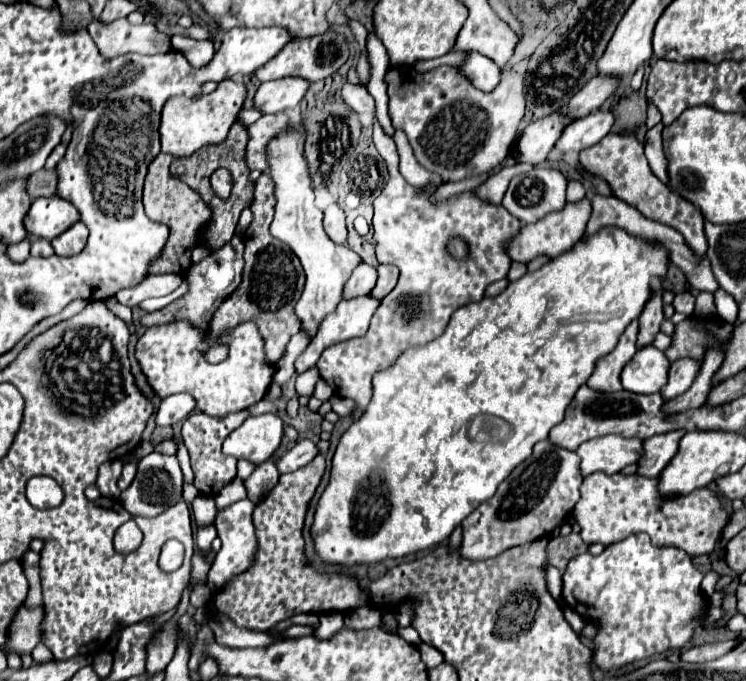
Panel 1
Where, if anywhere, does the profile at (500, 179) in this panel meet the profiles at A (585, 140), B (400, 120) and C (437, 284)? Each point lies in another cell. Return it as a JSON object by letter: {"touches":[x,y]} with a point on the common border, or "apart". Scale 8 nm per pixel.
{"A":"apart","B":{"touches":[496,169]},"C":{"touches":[485,200]}}

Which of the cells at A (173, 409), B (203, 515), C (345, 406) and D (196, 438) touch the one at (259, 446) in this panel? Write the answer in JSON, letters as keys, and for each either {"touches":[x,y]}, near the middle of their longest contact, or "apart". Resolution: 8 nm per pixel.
{"A":"apart","B":"apart","C":"apart","D":{"touches":[230,434]}}

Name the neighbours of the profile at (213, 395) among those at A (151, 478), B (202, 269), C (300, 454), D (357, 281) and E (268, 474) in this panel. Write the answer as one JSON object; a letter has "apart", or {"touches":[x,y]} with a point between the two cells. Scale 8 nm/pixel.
{"A":"apart","B":{"touches":[176,320]},"C":"apart","D":"apart","E":"apart"}

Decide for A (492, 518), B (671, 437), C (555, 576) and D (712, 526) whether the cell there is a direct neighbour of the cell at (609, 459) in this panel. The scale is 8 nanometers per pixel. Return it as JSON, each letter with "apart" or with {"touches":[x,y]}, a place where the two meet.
{"A":{"touches":[579,463]},"B":{"touches":[643,452]},"C":"apart","D":{"touches":[602,472]}}

